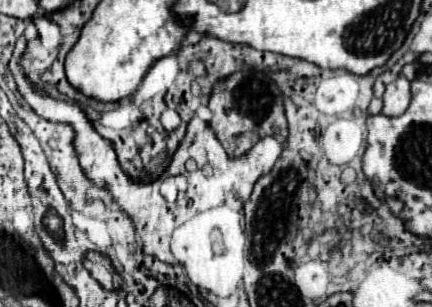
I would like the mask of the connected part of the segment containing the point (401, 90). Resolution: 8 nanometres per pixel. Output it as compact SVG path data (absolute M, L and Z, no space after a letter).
M403 74L385 88L383 94L383 114L385 116L399 116L407 110L411 102L411 80Z

